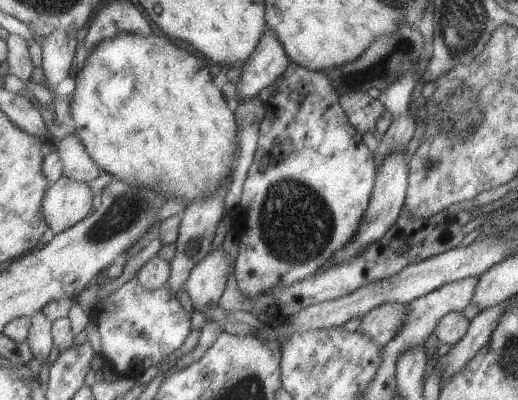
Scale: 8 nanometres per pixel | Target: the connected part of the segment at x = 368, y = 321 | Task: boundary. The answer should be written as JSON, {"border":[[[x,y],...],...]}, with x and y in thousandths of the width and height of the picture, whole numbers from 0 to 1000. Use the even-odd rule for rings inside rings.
{"border":[[[743,758],[716,773],[693,803],[689,830],[710,840],[730,868],[737,868],[778,810],[782,763]]]}

